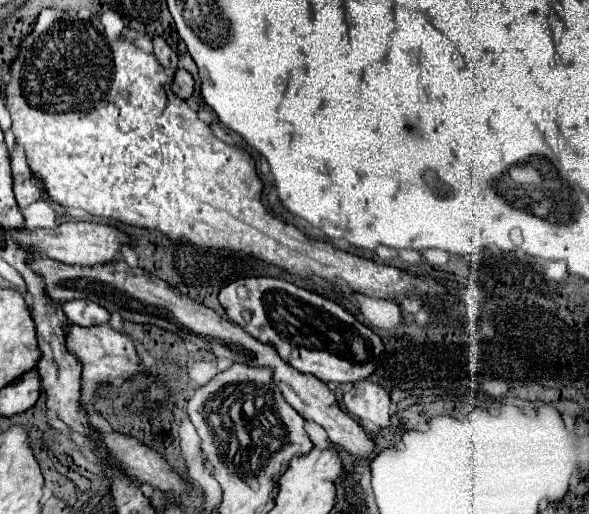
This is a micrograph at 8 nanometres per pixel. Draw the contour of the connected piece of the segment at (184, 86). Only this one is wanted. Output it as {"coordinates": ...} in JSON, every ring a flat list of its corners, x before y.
{"coordinates":[[178,68,174,72,174,82,170,84,172,92,180,98,190,98,192,96,192,90,194,90,194,78,184,70,184,68]]}

